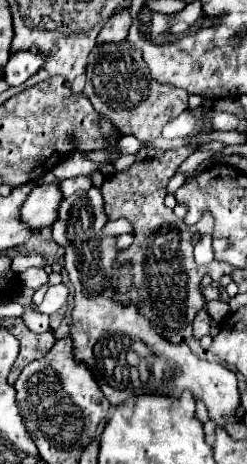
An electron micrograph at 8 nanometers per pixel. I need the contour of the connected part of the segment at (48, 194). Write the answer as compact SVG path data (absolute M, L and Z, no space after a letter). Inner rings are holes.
M58 183L38 185L32 189L30 197L26 199L26 205L22 205L22 219L34 229L52 227L58 219L58 207L62 199L64 195Z

